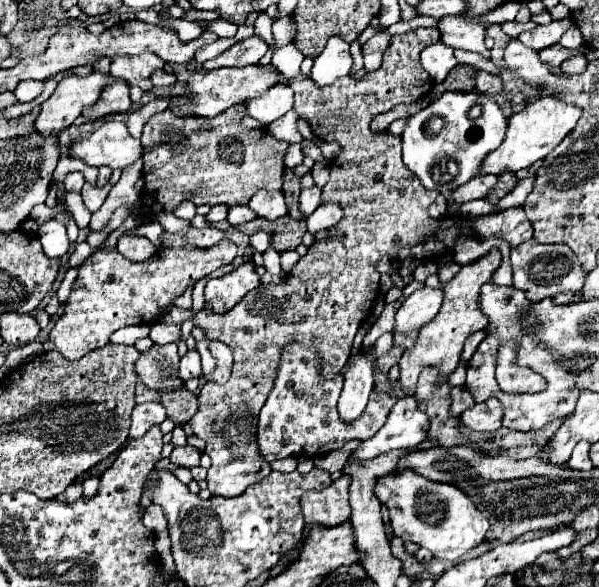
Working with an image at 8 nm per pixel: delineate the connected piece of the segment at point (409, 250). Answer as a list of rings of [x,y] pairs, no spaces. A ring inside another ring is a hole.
[[[415,29],[403,35],[395,35],[391,39],[391,45],[383,53],[381,69],[367,73],[363,79],[343,77],[335,85],[329,85],[329,87],[315,87],[315,83],[305,75],[289,81],[289,87],[295,91],[295,111],[311,125],[313,133],[321,141],[335,141],[341,145],[341,153],[329,163],[331,173],[329,173],[329,181],[323,187],[321,203],[341,205],[343,219],[337,225],[327,229],[329,237],[315,241],[309,247],[309,251],[293,265],[291,273],[287,273],[285,283],[259,285],[257,289],[247,293],[227,313],[199,311],[197,315],[191,315],[191,311],[181,311],[177,307],[171,307],[163,315],[163,321],[173,325],[179,325],[187,317],[193,317],[195,325],[201,327],[209,339],[227,343],[235,357],[231,377],[225,385],[209,385],[207,381],[201,387],[197,395],[199,409],[189,421],[189,425],[193,427],[193,433],[207,443],[205,453],[211,457],[211,467],[207,469],[207,483],[209,483],[211,495],[237,497],[249,485],[259,483],[263,477],[271,473],[271,465],[261,457],[257,449],[257,413],[261,411],[269,391],[273,389],[273,377],[277,377],[277,361],[281,359],[279,357],[281,349],[285,349],[285,345],[307,345],[321,357],[323,379],[339,375],[351,353],[353,337],[377,299],[377,285],[381,277],[381,273],[377,271],[377,263],[383,257],[391,261],[403,261],[403,259],[427,261],[427,259],[437,259],[451,253],[459,237],[471,237],[477,241],[483,241],[489,237],[501,237],[501,239],[509,239],[511,247],[517,247],[523,241],[529,241],[533,237],[533,227],[529,219],[525,217],[523,207],[513,207],[507,211],[497,211],[497,213],[479,215],[479,217],[463,217],[463,215],[441,217],[441,219],[429,217],[427,209],[435,201],[437,191],[427,191],[421,185],[421,181],[403,165],[401,137],[391,135],[389,131],[375,133],[369,127],[371,119],[376,115],[391,110],[399,103],[416,102],[431,91],[433,79],[421,67],[419,53],[427,45],[433,45],[437,39],[439,39],[437,29]]]

